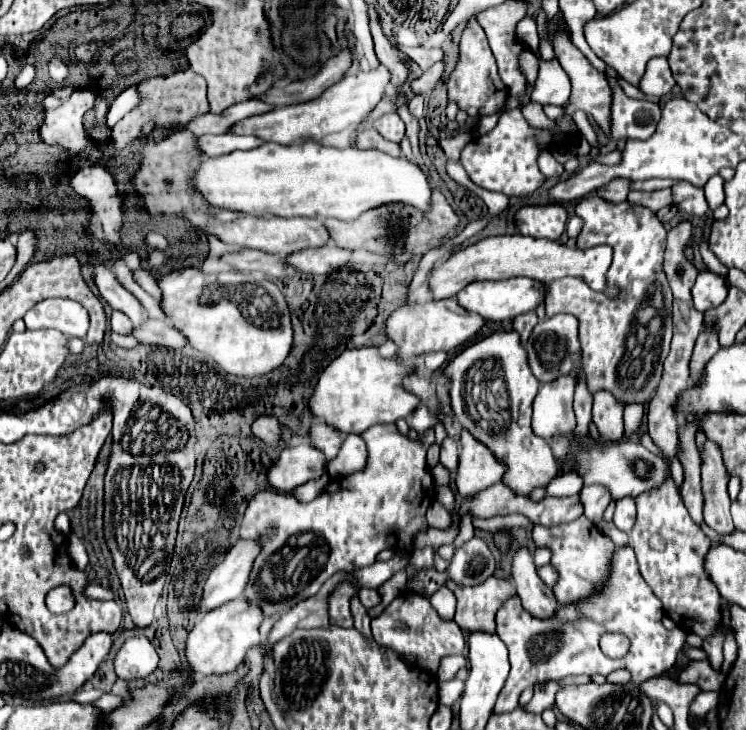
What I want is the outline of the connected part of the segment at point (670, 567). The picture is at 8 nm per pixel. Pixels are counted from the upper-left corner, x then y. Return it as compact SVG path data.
M667 476L661 486L639 494L635 500L637 522L631 530L629 544L637 554L639 570L645 582L649 584L653 594L661 600L665 614L677 626L701 638L715 636L721 624L721 596L717 594L713 582L705 578L701 566L705 550L709 550L711 546L711 540L689 518L673 478Z

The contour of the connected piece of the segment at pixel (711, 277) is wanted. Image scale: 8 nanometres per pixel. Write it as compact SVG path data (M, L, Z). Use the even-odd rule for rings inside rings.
M705 270L697 276L697 282L695 282L691 294L693 294L695 310L707 312L711 308L717 308L721 302L725 302L727 282L725 282L725 278Z

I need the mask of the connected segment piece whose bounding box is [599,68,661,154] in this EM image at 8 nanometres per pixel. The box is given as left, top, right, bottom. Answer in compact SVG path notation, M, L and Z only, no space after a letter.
M607 68L607 78L609 84L613 86L613 108L611 108L613 140L599 150L603 154L611 152L619 138L637 138L637 140L649 138L655 132L657 122L661 120L659 104L625 96L625 92L615 82L615 70L611 68Z

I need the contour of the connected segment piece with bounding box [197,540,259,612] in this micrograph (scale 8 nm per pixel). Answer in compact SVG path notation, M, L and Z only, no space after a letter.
M237 542L225 556L221 564L217 564L205 580L201 604L197 612L211 612L223 606L229 600L241 596L245 588L245 578L249 576L249 566L253 558L259 554L257 542Z

